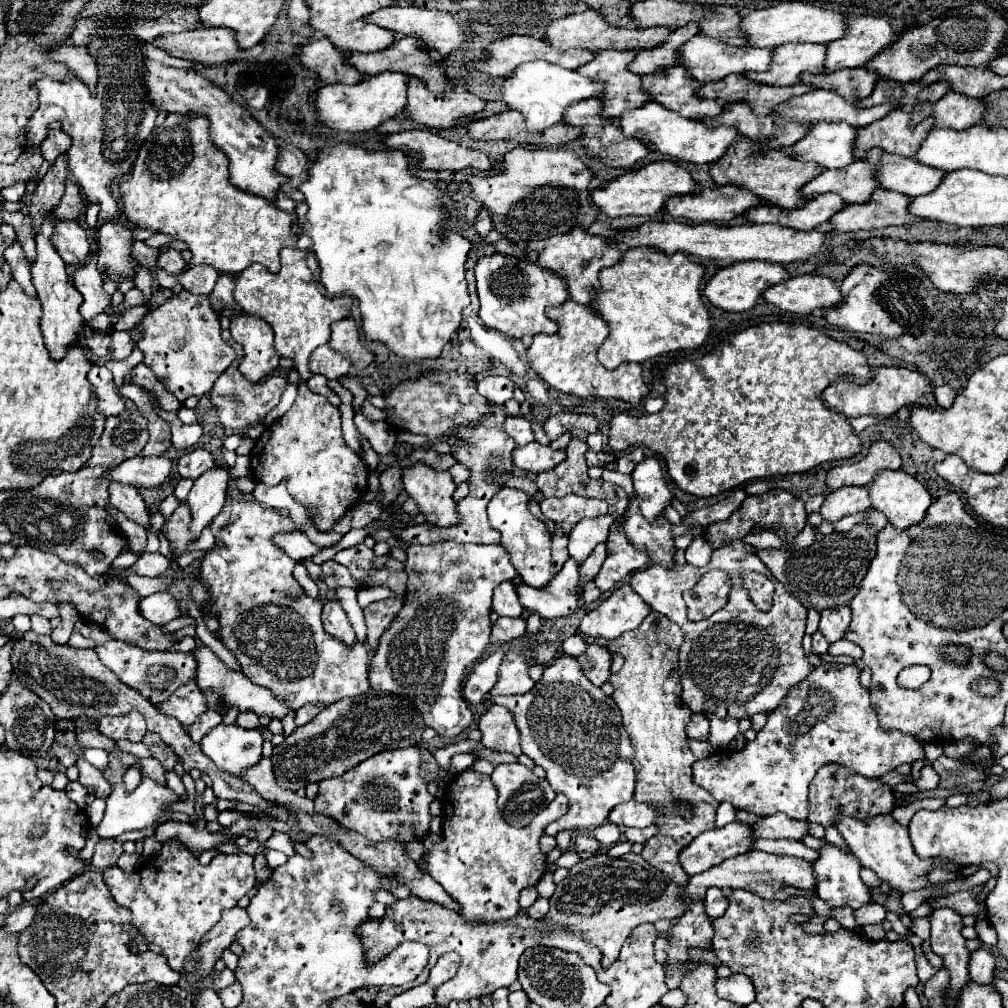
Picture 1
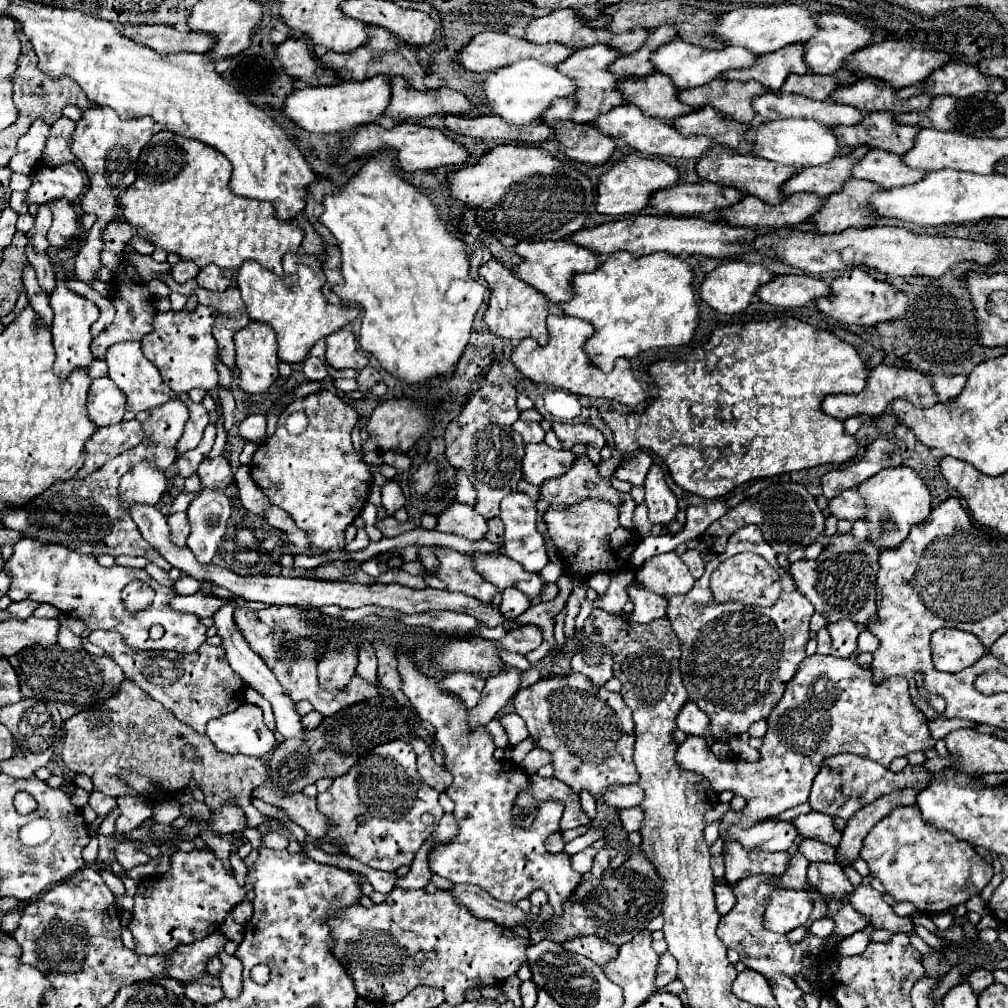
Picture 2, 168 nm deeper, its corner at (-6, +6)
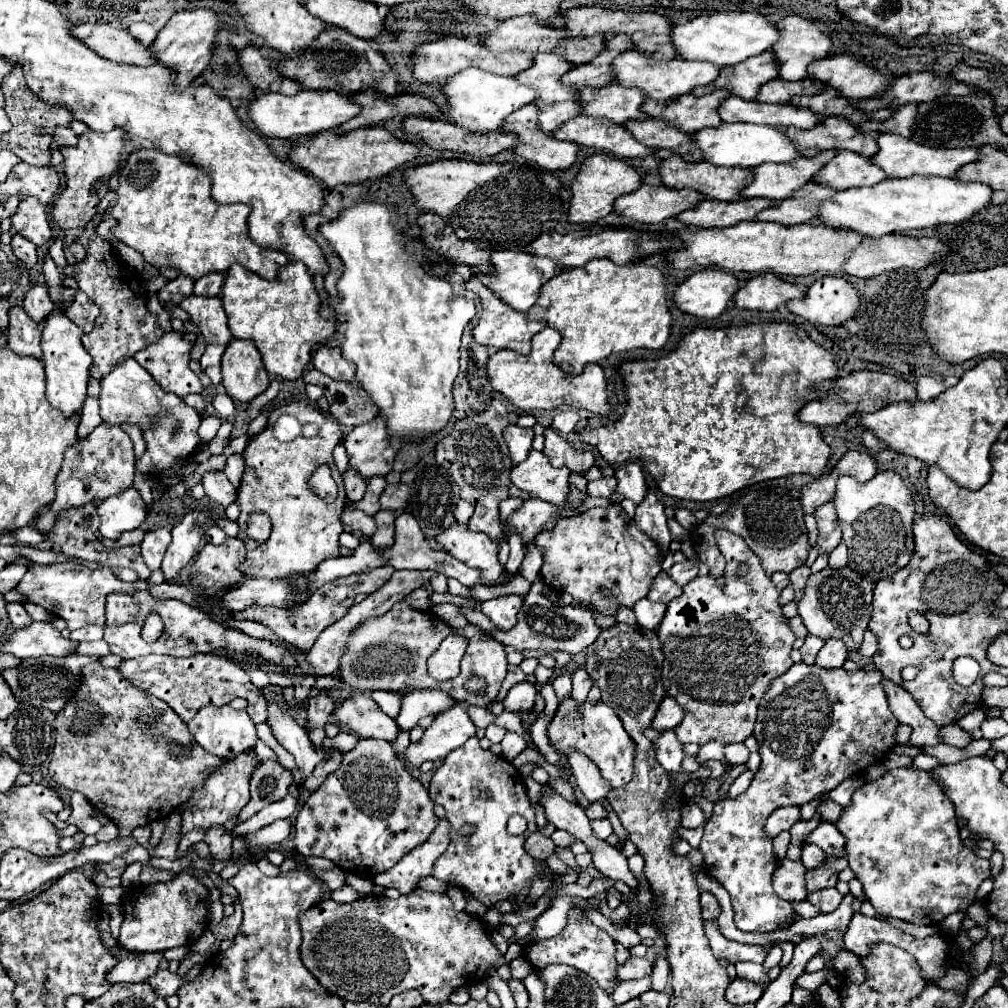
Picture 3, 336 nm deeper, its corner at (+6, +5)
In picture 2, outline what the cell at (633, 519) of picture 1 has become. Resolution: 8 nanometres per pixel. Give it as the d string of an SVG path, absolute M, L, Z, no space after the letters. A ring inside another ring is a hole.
M675 552L649 558L637 570L635 576L643 586L647 586L651 592L659 596L687 594L695 584L693 576L689 574L683 560Z

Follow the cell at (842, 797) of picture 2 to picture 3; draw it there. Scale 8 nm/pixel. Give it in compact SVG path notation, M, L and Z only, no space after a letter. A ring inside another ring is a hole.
M917 755L915 759L913 759L913 765L911 765L911 769L921 769L921 771L931 771L935 765L939 765L939 761L935 759L935 757L931 757L931 755Z

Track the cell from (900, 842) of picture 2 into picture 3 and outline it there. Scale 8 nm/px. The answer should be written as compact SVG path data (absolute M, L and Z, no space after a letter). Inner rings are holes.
M893 769L881 779L861 785L835 825L847 839L847 861L863 883L867 899L879 913L889 917L917 925L939 925L949 913L965 911L975 901L981 881L991 877L989 861L979 859L971 849L961 845L955 809L951 809L951 801L943 797L943 791L931 781L927 771Z

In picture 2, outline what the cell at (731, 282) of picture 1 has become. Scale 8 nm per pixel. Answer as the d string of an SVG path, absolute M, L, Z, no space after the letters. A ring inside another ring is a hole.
M723 262L713 272L705 276L705 280L699 286L699 296L703 302L707 302L713 310L721 314L737 314L743 312L751 298L757 294L757 290L767 284L773 278L773 274L761 266L761 264L747 264L747 262Z

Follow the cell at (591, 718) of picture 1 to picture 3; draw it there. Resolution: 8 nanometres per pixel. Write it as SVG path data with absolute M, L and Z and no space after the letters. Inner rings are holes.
M567 697L559 703L553 721L547 727L547 737L551 745L561 753L567 755L569 751L581 751L585 753L601 771L601 775L613 785L623 787L633 777L633 743L631 737L627 737L619 717L615 711L603 703L577 703L573 697Z

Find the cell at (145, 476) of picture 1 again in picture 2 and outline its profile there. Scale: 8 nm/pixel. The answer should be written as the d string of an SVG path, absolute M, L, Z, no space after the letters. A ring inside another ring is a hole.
M141 462L131 472L121 476L119 482L119 500L125 510L131 510L131 504L151 504L155 506L165 492L165 476L155 468L153 462Z

